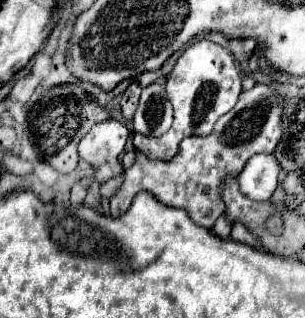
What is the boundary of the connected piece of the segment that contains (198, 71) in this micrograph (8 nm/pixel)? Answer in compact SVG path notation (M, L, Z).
M201 41L191 45L179 57L175 69L167 77L167 97L175 109L175 119L171 129L161 137L147 137L147 135L133 135L135 149L145 153L147 157L169 161L177 151L179 143L189 135L209 135L213 131L215 121L225 115L237 103L241 95L241 79L243 73L237 67L233 55L215 45L211 41Z

